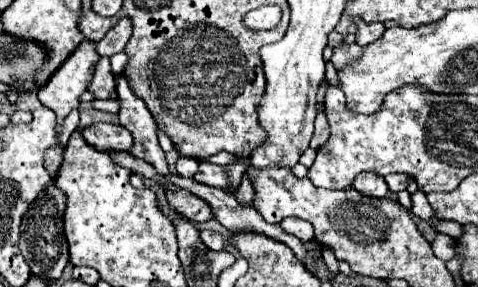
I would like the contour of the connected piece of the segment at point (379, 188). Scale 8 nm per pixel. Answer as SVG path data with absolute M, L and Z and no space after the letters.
M371 173L359 175L359 177L355 179L355 183L353 183L353 189L357 189L359 193L363 193L363 195L367 195L367 197L377 197L377 199L383 199L383 197L387 197L387 193L389 193L383 177L371 175Z

